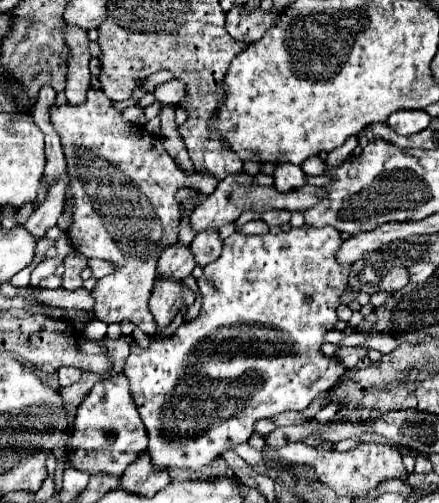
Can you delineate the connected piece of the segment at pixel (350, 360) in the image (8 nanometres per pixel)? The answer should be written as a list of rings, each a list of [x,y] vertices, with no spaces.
[[[341,346],[341,348],[335,352],[335,358],[341,360],[341,362],[347,366],[347,370],[353,370],[355,364],[357,364],[357,360],[361,360],[361,358],[365,358],[365,356],[367,356],[367,348],[361,348],[361,346],[355,346],[355,348]]]

